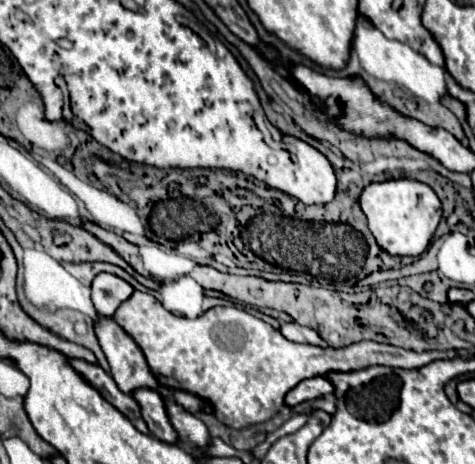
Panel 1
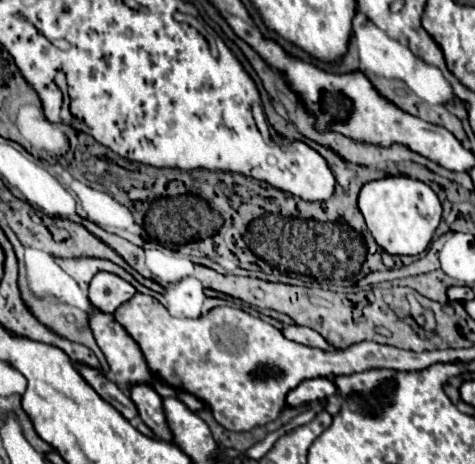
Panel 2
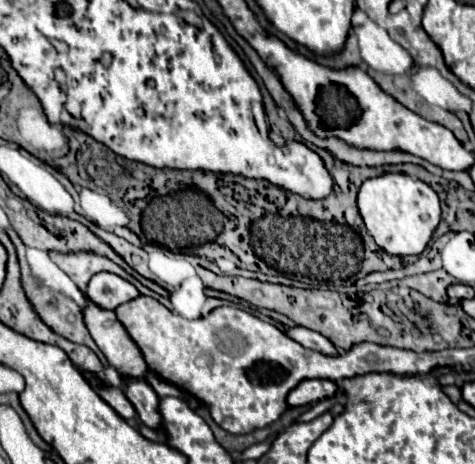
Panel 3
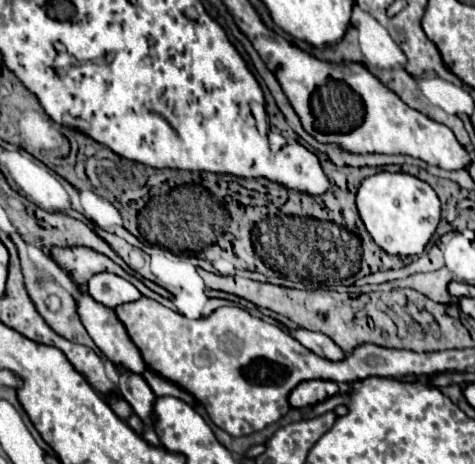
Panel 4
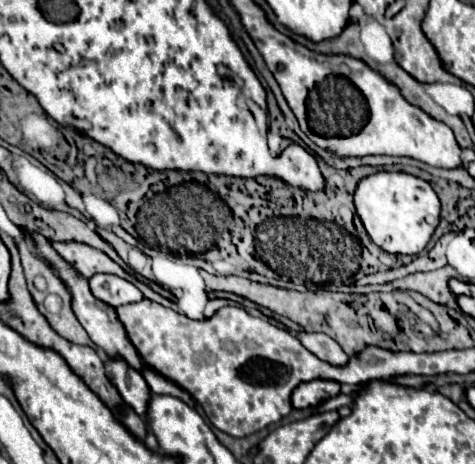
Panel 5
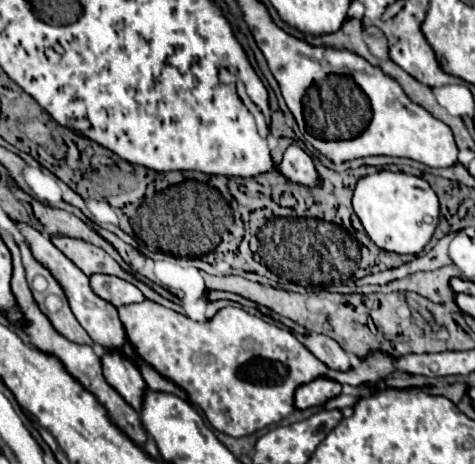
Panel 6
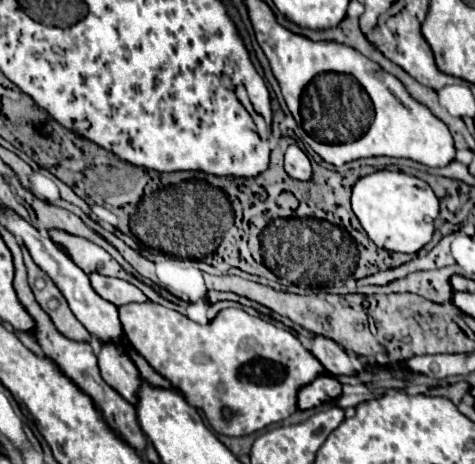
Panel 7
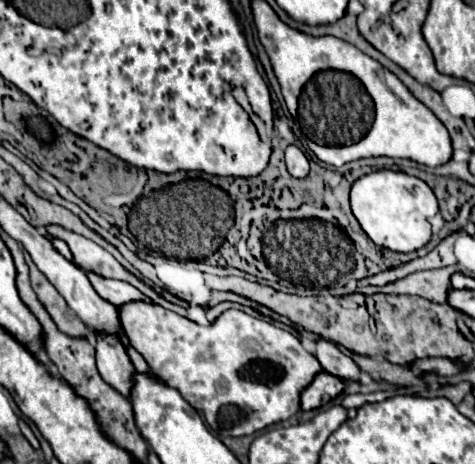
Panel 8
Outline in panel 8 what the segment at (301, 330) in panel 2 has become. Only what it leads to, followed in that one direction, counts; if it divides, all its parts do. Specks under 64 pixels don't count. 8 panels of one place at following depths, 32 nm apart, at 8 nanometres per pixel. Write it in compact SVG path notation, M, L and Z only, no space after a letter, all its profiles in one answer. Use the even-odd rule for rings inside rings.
M318 338L314 356L322 364L322 368L326 372L330 372L332 376L338 376L344 380L358 380L360 378L360 368L356 366L356 362L350 356L342 354L340 348L332 340Z

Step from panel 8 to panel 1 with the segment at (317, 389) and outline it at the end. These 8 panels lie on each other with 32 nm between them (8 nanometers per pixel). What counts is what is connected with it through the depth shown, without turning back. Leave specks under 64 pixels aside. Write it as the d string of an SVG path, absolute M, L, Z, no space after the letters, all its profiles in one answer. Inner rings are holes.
M314 376L314 378L306 378L302 382L298 382L284 398L284 402L288 406L296 406L300 402L308 402L308 400L314 400L314 398L320 398L320 396L326 396L326 394L332 394L334 392L334 386L330 384L328 378L324 376Z

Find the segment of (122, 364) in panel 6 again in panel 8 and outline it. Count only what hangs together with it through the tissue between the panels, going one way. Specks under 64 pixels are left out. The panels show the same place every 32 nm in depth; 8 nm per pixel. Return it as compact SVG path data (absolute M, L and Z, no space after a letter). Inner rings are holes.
M96 334L96 362L100 376L122 396L130 398L136 368L116 336Z

